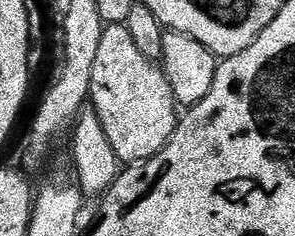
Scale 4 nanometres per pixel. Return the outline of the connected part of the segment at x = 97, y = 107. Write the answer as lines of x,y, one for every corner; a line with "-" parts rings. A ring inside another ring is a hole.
124,25
105,26
99,52
95,55
95,71
91,71
89,96
91,108
102,121
103,130
121,163
149,161
163,151
177,129
179,109
164,72
135,47
135,39
131,39
131,31

